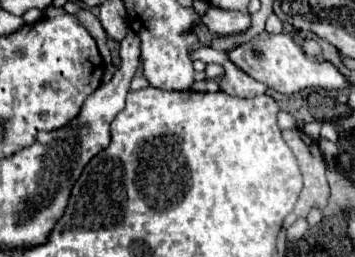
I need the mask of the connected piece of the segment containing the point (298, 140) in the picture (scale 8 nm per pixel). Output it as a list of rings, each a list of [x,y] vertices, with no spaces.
[[[285,130],[283,140],[293,150],[301,174],[303,174],[303,190],[299,194],[297,206],[291,214],[297,214],[297,218],[309,214],[313,206],[323,208],[329,198],[329,186],[325,178],[325,160],[315,140],[311,140],[303,130]]]

